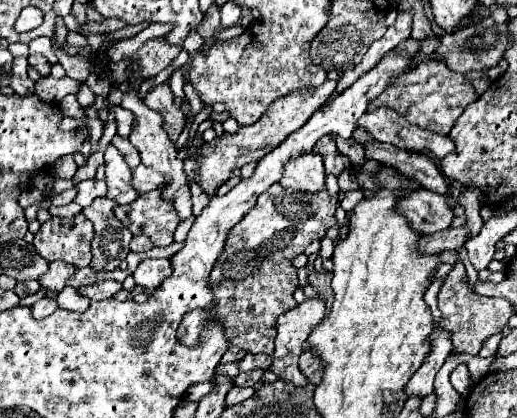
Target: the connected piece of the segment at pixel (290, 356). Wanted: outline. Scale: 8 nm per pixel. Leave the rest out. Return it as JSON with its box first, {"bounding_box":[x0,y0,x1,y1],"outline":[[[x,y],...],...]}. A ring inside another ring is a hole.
{"bounding_box":[273,295,325,385],"outline":[[[315,295],[313,299],[305,299],[295,309],[283,313],[277,321],[277,339],[275,339],[275,353],[273,353],[273,373],[277,373],[283,381],[293,381],[293,385],[305,385],[307,377],[299,369],[299,355],[303,353],[303,343],[311,335],[313,327],[323,321],[325,317],[325,299]]]}

